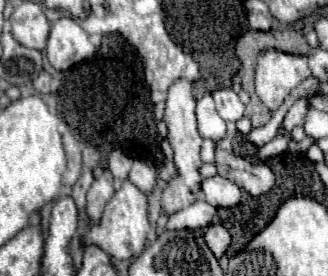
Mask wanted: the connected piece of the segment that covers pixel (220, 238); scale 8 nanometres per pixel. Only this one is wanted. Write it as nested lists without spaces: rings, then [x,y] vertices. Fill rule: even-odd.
[[[210,224],[204,234],[204,240],[216,258],[220,258],[226,252],[226,248],[230,246],[230,234],[222,224]]]

